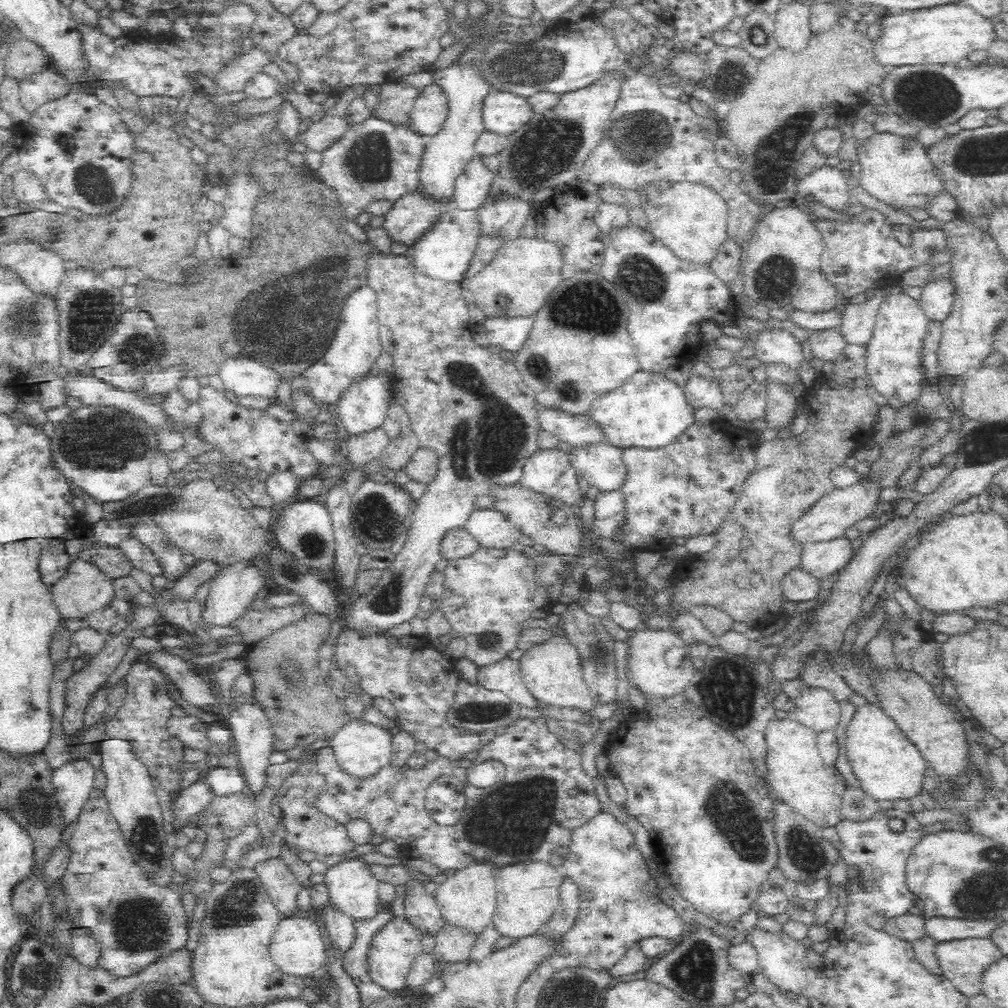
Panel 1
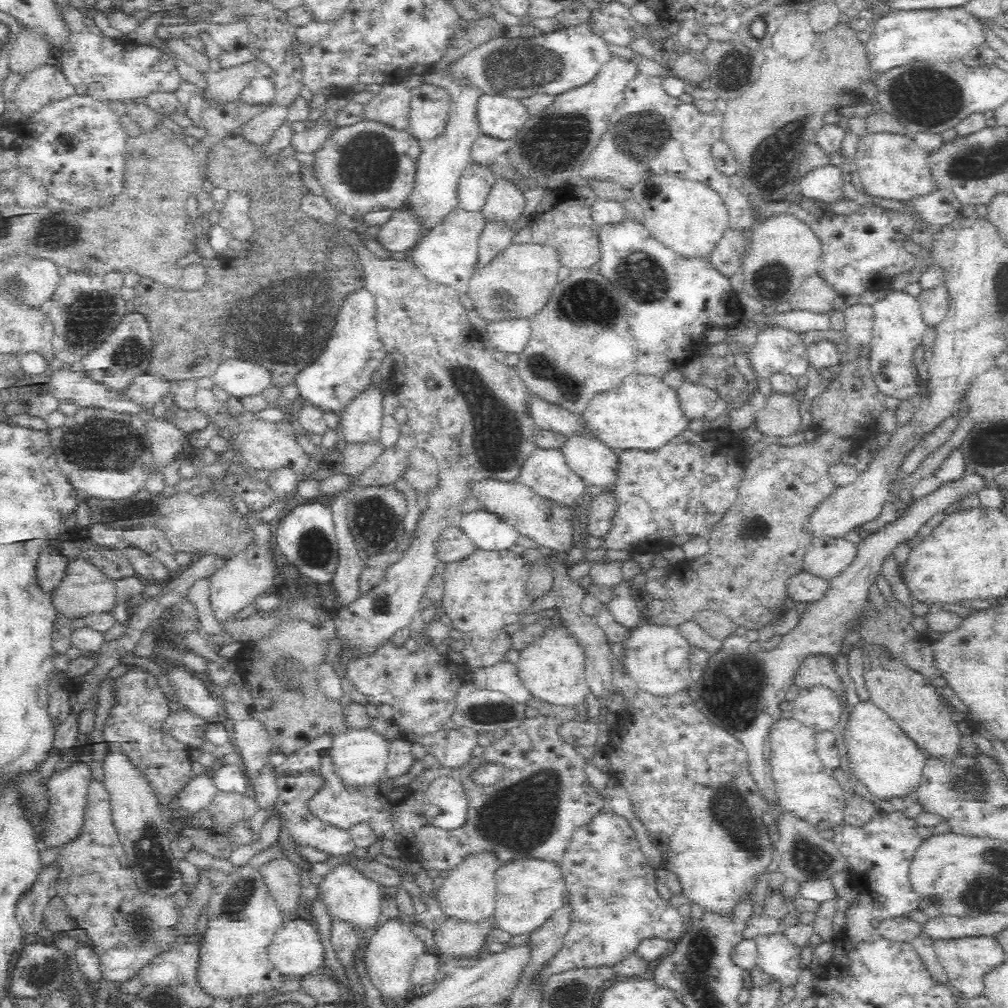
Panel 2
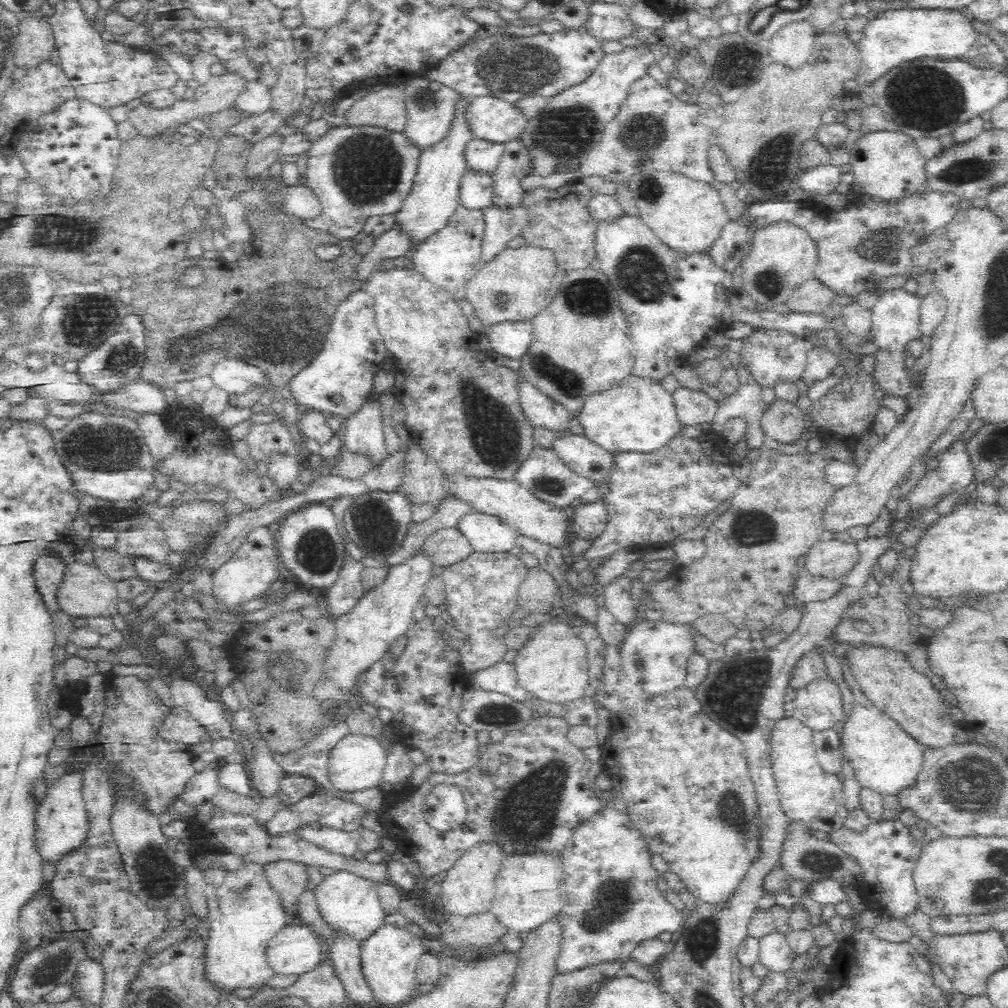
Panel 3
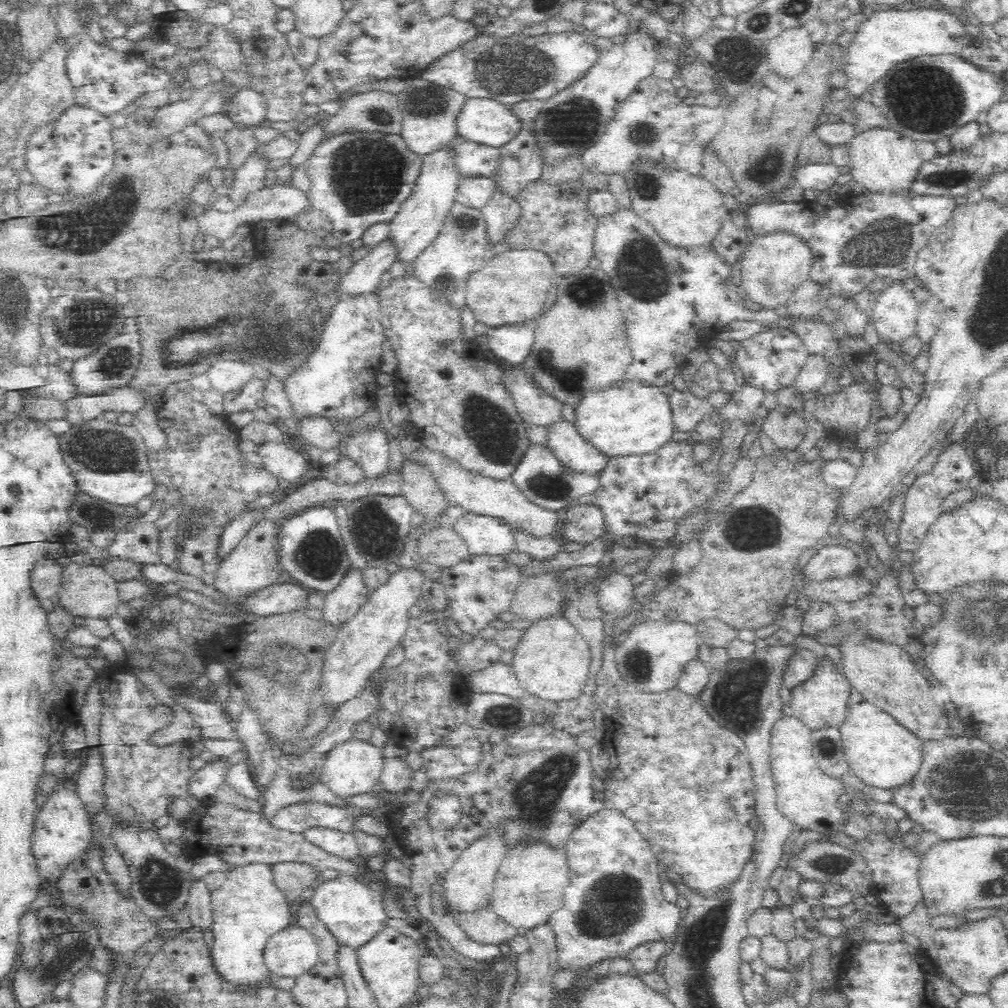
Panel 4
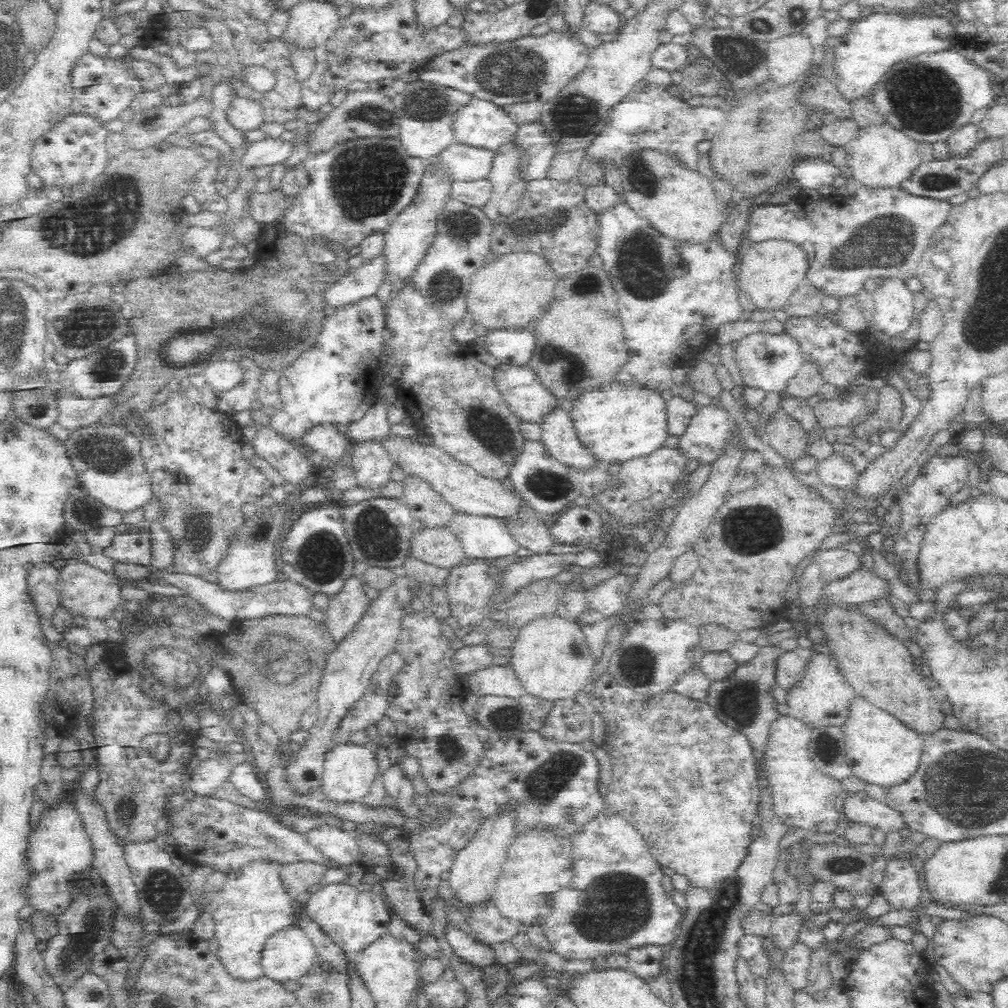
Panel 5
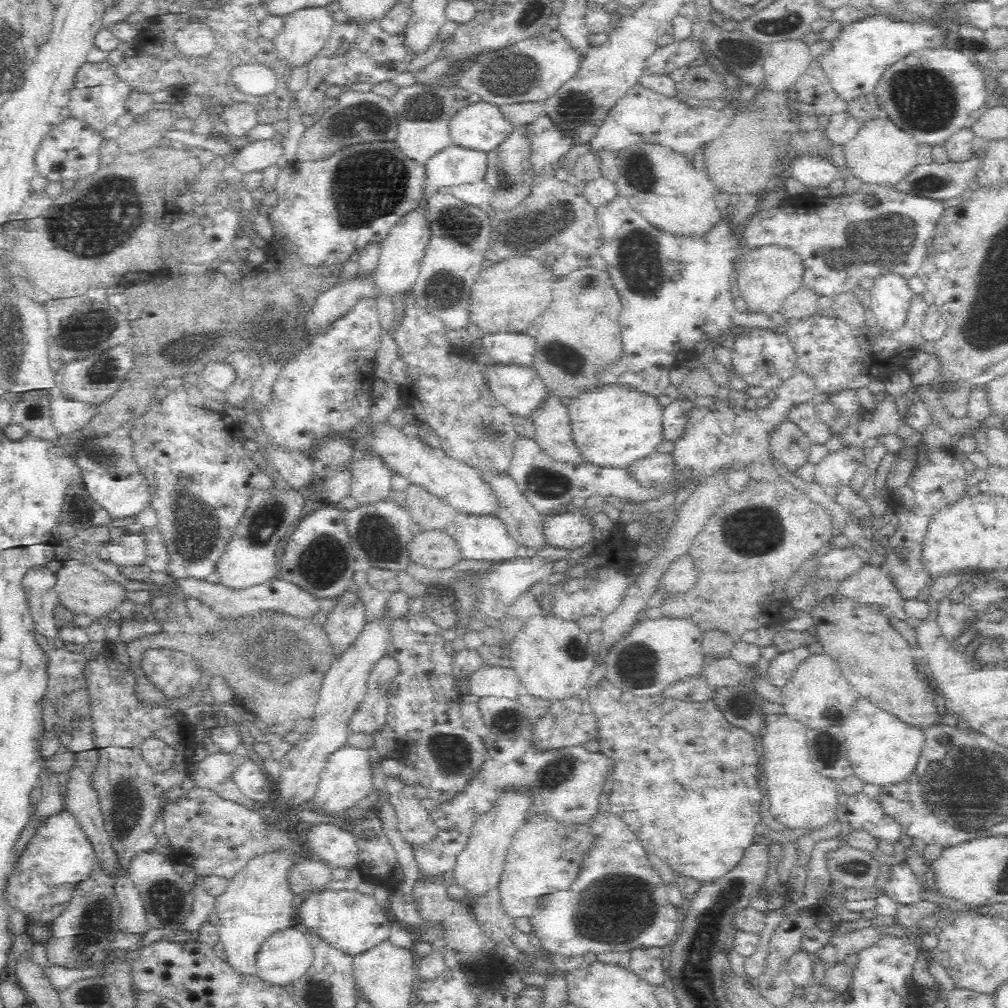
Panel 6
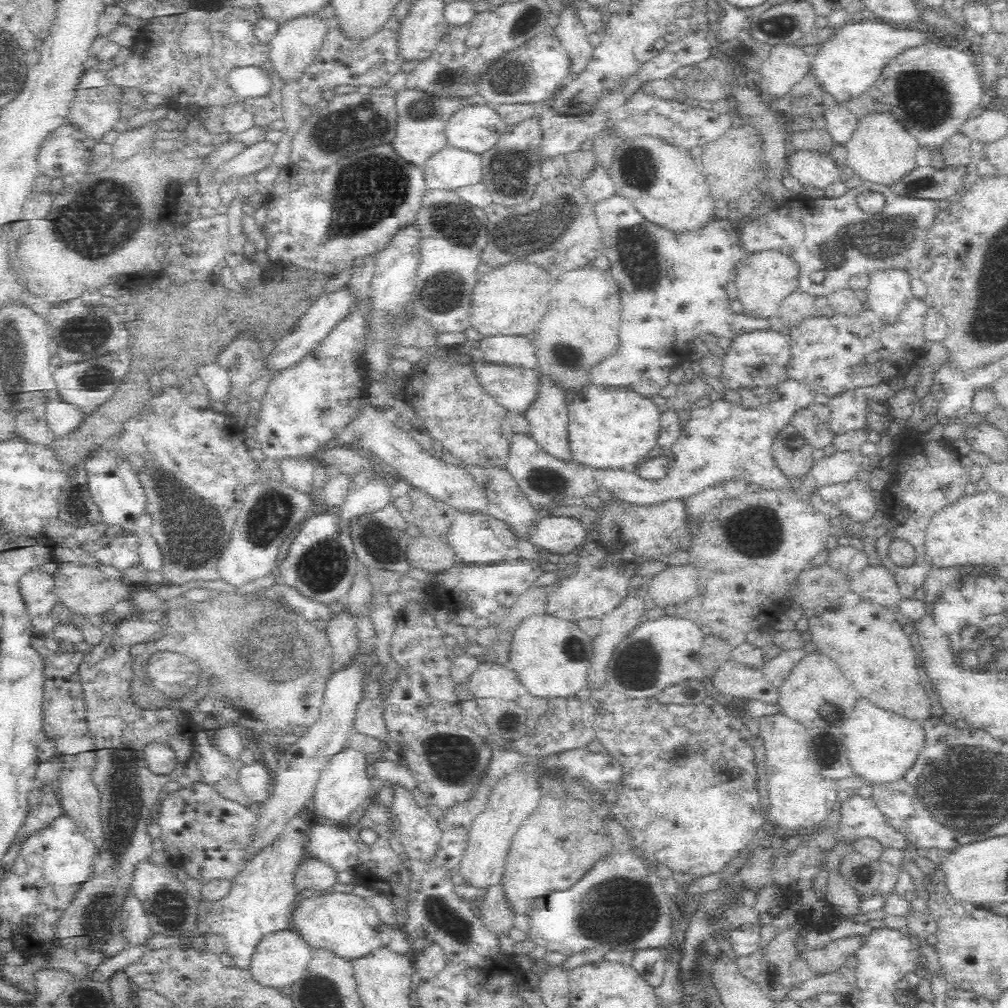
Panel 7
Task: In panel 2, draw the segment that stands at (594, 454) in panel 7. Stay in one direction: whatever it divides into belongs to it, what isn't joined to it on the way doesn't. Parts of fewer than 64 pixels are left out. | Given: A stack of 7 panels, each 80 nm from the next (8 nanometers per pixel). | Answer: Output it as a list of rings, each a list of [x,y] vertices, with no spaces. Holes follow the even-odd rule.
[[[630,374],[618,388],[596,394],[580,414],[584,432],[613,451],[653,451],[687,429],[687,421],[680,413],[676,391],[654,376]]]

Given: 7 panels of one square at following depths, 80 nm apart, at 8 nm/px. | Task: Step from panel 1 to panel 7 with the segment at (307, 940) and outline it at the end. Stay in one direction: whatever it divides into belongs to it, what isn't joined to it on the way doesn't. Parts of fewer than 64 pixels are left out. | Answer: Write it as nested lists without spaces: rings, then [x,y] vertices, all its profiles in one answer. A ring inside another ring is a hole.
[[[288,928],[282,932],[272,932],[265,934],[254,946],[254,952],[248,964],[248,972],[256,983],[264,987],[272,987],[281,991],[294,984],[303,975],[308,962],[310,962],[312,950],[300,939],[300,936]]]

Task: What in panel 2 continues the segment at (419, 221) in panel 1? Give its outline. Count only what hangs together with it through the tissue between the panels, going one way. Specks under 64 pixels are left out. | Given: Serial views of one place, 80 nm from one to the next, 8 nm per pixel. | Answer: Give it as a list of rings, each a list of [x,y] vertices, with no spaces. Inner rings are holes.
[[[404,208],[396,210],[392,218],[381,226],[376,241],[384,252],[409,254],[411,248],[420,241],[416,219],[412,219],[412,215],[408,215]]]

